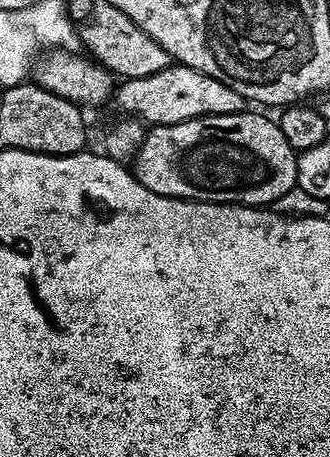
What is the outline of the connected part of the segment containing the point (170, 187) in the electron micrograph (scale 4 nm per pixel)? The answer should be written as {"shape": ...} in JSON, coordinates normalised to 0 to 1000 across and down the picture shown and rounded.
{"shape":[[[739,239],[691,252],[624,252],[573,265],[548,265],[536,274],[461,276],[442,289],[433,313],[403,346],[403,372],[415,396],[439,405],[439,414],[464,414],[464,422],[488,422],[515,435],[588,435],[609,444],[724,444],[736,453],[806,455],[830,446],[839,431],[876,422],[876,414],[900,407],[900,333],[882,324],[876,309],[864,309],[864,291],[852,291],[842,267],[809,252],[782,252],[773,243]]]}

